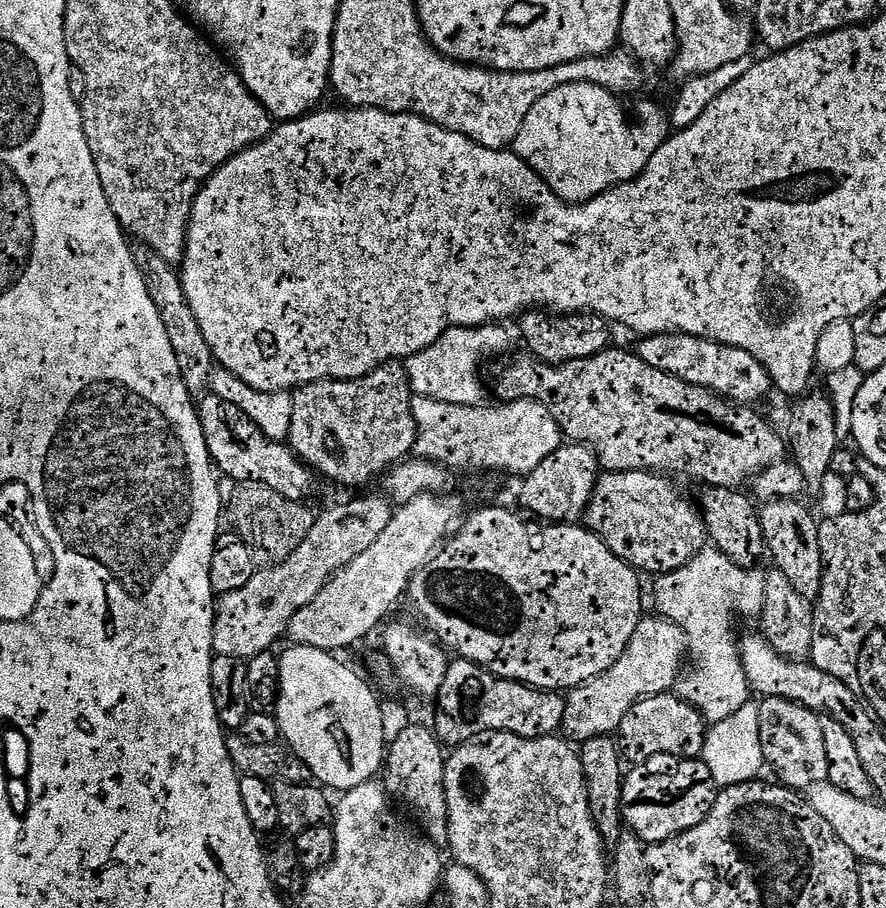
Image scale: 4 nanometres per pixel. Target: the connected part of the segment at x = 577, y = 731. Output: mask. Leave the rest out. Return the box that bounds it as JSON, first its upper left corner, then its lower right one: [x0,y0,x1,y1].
[566,619,686,741]

